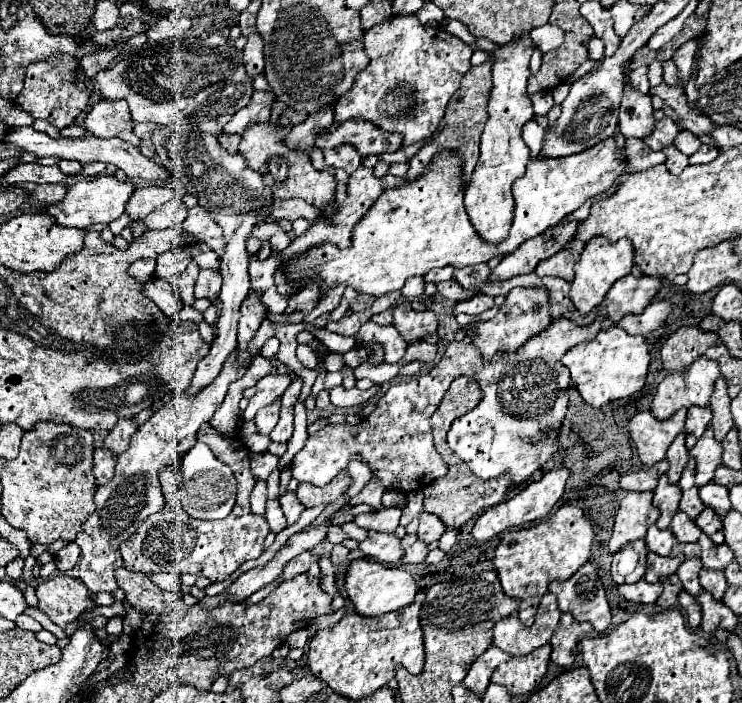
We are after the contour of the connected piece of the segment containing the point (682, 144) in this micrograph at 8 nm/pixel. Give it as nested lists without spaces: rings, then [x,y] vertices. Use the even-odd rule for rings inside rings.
[[[677,137],[677,141],[673,145],[685,155],[693,155],[701,147],[701,141],[697,137]]]

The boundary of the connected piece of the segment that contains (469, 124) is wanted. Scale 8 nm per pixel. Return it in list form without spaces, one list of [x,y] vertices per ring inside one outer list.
[[[491,61],[479,65],[479,67],[473,67],[463,79],[461,79],[461,87],[459,91],[451,97],[449,105],[447,105],[447,111],[445,111],[445,121],[447,121],[447,127],[439,133],[439,137],[431,143],[431,145],[425,145],[413,159],[411,159],[411,165],[409,165],[409,173],[407,177],[415,179],[421,169],[425,169],[431,159],[435,157],[435,153],[439,153],[439,149],[459,149],[461,155],[465,157],[465,165],[463,165],[463,171],[465,171],[465,183],[469,181],[471,173],[473,173],[473,167],[479,159],[479,137],[483,133],[483,127],[485,127],[485,121],[487,121],[487,99],[489,99],[489,93],[491,93]]]

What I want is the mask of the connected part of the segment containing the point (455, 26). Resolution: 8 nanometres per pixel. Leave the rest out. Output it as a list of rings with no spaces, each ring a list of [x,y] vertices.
[[[448,20],[445,30],[452,35],[459,37],[465,43],[472,46],[473,51],[477,51],[479,47],[475,44],[474,37],[469,33],[467,27],[457,20]]]

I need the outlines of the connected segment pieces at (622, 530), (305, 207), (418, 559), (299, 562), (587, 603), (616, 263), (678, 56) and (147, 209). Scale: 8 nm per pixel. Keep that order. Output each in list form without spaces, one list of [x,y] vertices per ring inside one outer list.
[[[629,491],[625,499],[621,501],[621,507],[615,517],[615,527],[611,539],[609,539],[609,551],[615,553],[625,543],[643,539],[649,525],[653,525],[659,519],[657,507],[651,505],[653,493],[633,493]]]
[[[277,199],[273,205],[271,205],[271,217],[275,219],[287,219],[287,221],[295,221],[299,217],[307,219],[307,221],[313,221],[321,215],[321,211],[301,199]]]
[[[417,541],[415,545],[411,545],[407,551],[405,551],[405,557],[403,557],[403,563],[423,563],[427,559],[427,553],[429,553],[429,547],[421,541]]]
[[[311,551],[301,553],[299,557],[291,559],[291,561],[285,565],[285,569],[283,569],[283,575],[281,575],[281,577],[287,581],[287,579],[291,579],[291,577],[295,577],[295,575],[307,573],[307,571],[309,571],[309,567],[311,567],[311,563],[319,563],[319,559],[321,559],[321,555],[315,555],[315,553],[311,553]]]
[[[585,563],[567,581],[551,581],[549,591],[557,597],[559,609],[569,611],[575,621],[587,621],[601,633],[609,627],[611,609],[597,569],[591,563]]]
[[[593,237],[585,245],[585,249],[581,253],[581,259],[575,265],[575,279],[571,283],[571,301],[577,307],[577,311],[585,317],[593,307],[597,307],[603,301],[603,297],[609,291],[609,287],[617,279],[629,275],[631,269],[633,269],[631,241],[621,239],[617,243],[609,243],[605,237]]]
[[[691,39],[687,43],[683,43],[677,53],[673,55],[677,67],[679,67],[679,87],[685,89],[690,77],[691,69],[693,69],[693,57],[695,57],[695,51],[697,51],[697,41]]]
[[[149,185],[149,187],[139,187],[129,203],[125,213],[131,217],[131,221],[141,221],[143,217],[147,217],[155,207],[167,203],[169,199],[179,197],[179,193],[171,187],[161,187],[161,185]]]

